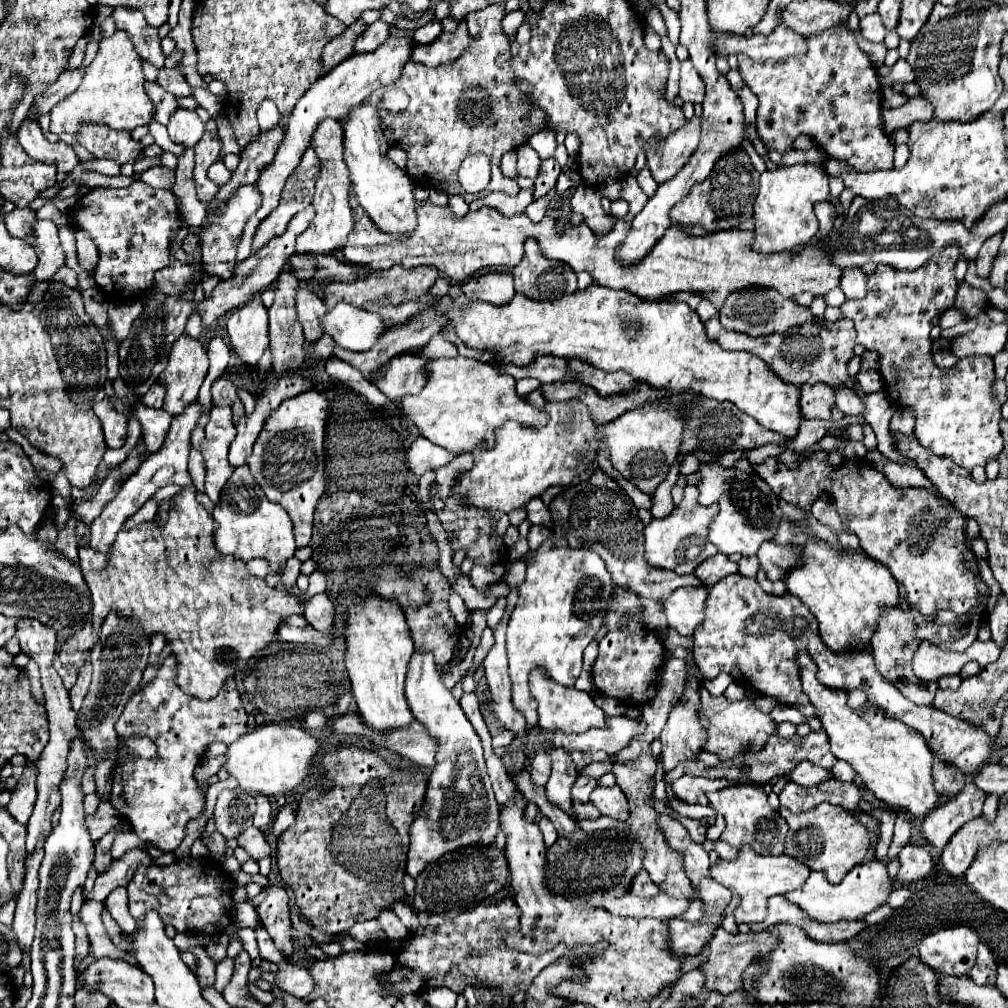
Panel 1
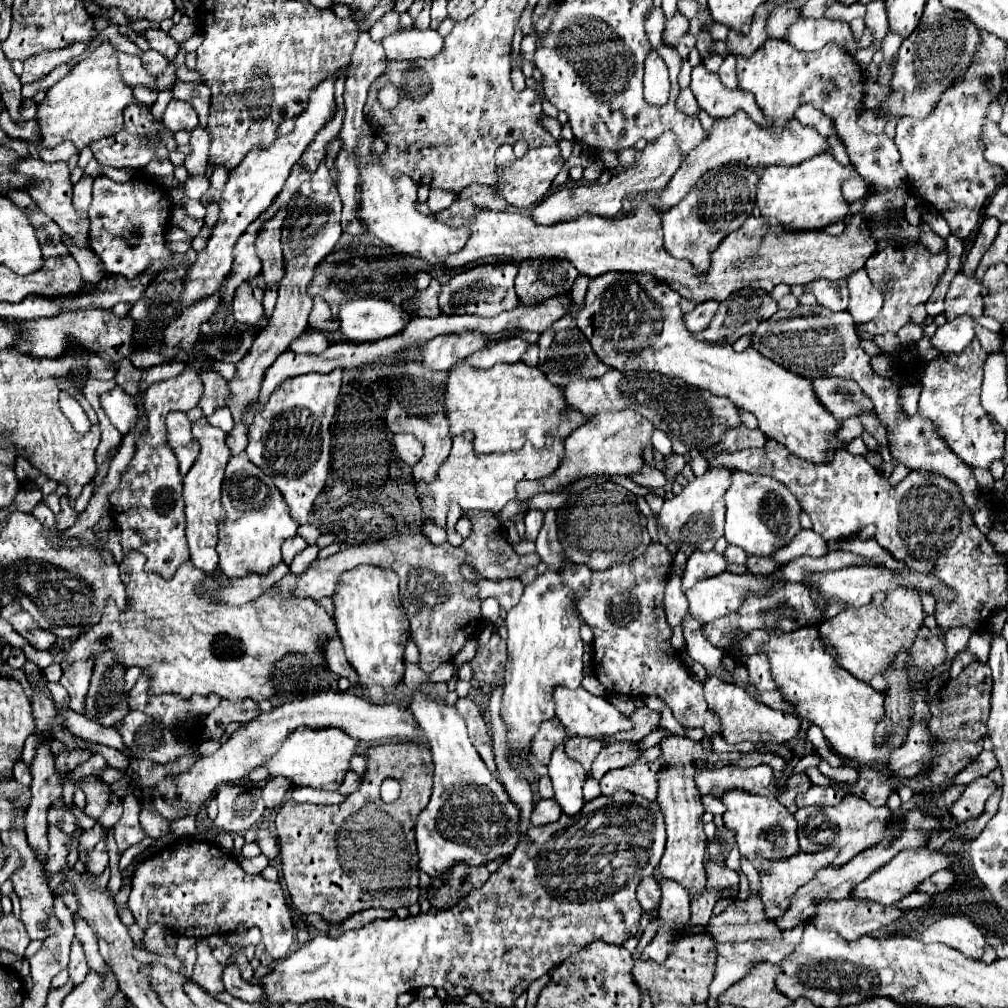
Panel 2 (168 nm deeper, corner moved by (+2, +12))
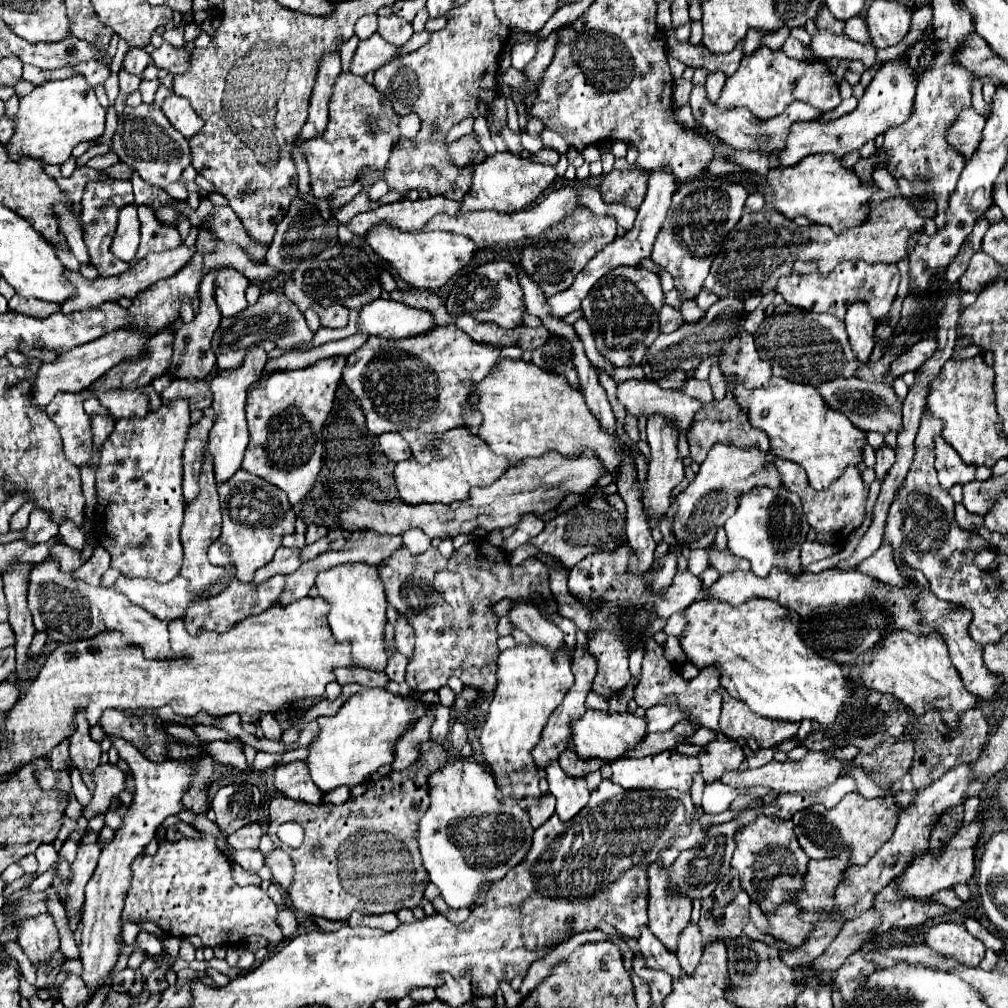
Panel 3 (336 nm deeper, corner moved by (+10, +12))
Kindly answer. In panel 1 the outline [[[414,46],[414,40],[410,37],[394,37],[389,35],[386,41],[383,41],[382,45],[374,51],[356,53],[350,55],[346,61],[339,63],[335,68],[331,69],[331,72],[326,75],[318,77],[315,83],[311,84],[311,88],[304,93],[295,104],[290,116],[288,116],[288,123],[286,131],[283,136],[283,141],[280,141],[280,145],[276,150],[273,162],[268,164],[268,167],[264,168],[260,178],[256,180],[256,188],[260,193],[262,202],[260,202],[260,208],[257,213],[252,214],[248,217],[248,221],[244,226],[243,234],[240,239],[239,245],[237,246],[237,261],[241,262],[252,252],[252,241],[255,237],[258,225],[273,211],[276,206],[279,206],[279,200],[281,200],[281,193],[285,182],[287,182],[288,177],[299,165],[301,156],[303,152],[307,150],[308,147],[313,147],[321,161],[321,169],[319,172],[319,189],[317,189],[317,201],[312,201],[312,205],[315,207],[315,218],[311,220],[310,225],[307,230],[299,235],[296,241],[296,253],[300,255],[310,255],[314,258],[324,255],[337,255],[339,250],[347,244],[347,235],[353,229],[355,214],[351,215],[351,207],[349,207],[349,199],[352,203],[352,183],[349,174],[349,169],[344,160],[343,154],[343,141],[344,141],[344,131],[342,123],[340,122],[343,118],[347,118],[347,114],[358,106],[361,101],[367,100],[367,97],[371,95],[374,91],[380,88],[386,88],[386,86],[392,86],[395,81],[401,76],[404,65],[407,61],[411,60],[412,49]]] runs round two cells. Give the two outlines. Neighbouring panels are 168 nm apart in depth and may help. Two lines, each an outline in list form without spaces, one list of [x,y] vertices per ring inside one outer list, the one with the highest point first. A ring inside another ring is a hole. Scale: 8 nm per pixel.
[[[389,35],[386,41],[374,51],[356,53],[350,55],[346,61],[339,63],[331,72],[318,77],[315,83],[311,84],[311,88],[304,93],[295,104],[290,116],[283,141],[276,150],[273,162],[264,168],[260,178],[256,180],[256,188],[260,193],[262,202],[257,213],[248,217],[248,221],[244,226],[243,234],[237,246],[237,261],[241,262],[252,252],[252,241],[255,237],[258,225],[279,206],[281,193],[288,177],[299,165],[303,152],[310,147],[310,141],[315,128],[320,125],[325,118],[332,118],[341,121],[347,118],[347,114],[358,106],[361,101],[367,100],[367,97],[374,91],[386,86],[392,86],[401,76],[404,65],[411,60],[414,40],[410,37],[394,37]]]
[[[325,118],[317,125],[310,141],[310,146],[315,149],[321,161],[319,172],[319,189],[317,201],[312,201],[315,207],[315,218],[311,220],[307,230],[299,235],[296,241],[296,253],[310,255],[314,258],[324,255],[337,255],[339,250],[347,244],[347,235],[353,229],[355,214],[351,215],[349,199],[352,203],[352,183],[349,169],[343,154],[344,131],[342,123],[332,118]]]

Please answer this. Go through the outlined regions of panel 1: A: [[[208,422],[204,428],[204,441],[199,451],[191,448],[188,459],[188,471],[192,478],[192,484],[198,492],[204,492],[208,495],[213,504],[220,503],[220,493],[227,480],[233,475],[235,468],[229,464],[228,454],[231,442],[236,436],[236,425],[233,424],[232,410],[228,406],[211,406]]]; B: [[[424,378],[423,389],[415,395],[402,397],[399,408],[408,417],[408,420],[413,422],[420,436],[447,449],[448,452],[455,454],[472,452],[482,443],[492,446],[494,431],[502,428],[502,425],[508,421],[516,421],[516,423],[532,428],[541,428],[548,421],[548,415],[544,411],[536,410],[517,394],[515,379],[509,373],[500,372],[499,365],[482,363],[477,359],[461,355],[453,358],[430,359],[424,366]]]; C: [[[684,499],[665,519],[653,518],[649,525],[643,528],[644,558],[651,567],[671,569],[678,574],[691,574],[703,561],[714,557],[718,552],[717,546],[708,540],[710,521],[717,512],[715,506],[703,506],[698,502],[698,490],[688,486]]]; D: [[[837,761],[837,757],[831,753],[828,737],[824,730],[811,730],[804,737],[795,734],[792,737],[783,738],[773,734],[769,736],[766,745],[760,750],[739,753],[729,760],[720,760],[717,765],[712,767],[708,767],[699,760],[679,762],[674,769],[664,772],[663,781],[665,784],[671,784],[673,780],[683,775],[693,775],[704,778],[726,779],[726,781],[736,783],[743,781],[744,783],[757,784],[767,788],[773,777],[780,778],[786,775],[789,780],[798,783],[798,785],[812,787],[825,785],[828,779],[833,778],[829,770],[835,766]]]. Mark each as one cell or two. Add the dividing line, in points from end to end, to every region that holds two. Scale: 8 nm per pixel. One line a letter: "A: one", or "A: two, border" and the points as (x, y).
A: two, border (200, 450), (205, 470), (203, 480), (204, 491)
B: one
C: one
D: two, border (828, 770), (809, 760), (802, 760), (788, 775)

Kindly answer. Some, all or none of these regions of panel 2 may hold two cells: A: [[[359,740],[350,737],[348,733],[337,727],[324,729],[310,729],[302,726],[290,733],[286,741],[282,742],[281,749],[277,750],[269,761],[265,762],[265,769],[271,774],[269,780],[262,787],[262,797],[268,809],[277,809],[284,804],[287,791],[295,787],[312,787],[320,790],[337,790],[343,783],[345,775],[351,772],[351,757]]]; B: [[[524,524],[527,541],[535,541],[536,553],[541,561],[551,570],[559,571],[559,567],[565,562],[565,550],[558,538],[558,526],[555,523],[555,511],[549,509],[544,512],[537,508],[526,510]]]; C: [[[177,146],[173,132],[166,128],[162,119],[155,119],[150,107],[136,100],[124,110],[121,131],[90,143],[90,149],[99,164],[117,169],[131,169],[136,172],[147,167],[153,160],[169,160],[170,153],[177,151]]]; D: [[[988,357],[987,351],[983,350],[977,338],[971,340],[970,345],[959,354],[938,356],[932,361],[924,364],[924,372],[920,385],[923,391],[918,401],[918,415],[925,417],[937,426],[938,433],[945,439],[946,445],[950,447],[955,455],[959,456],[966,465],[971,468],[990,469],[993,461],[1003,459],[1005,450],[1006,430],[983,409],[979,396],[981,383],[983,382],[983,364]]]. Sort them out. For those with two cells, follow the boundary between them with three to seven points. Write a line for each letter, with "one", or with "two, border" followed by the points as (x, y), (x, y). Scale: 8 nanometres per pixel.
A: two, border (271, 776), (284, 775), (295, 786)
B: two, border (544, 512), (543, 521), (536, 540)
C: one
D: one

